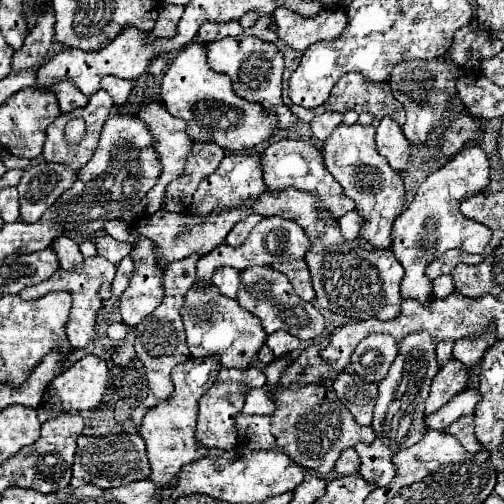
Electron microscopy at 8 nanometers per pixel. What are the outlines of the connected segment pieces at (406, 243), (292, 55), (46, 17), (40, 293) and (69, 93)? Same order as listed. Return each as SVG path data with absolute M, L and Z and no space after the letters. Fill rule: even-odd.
M464 147L454 159L450 159L442 169L430 173L426 181L418 187L414 201L408 209L394 221L392 227L392 253L404 267L404 277L400 283L402 299L416 299L424 307L430 305L432 281L426 277L426 265L448 249L462 249L466 253L482 253L490 243L492 231L488 227L464 217L460 213L460 201L484 191L490 185L490 163L486 153L476 147Z
M284 47L284 49L282 49L282 53L284 53L284 63L286 63L286 69L284 69L284 81L288 83L290 75L292 75L292 73L296 71L296 67L298 67L300 53L298 53L298 51L294 51L294 49L290 49L290 47Z
M46 5L46 9L42 9L38 13L36 29L32 29L28 33L22 49L14 53L12 69L18 71L18 69L30 67L30 69L38 71L44 55L52 47L52 37L54 37L54 13L52 13L52 7Z
M96 255L96 257L84 257L84 263L80 267L70 269L70 271L56 269L50 279L46 279L46 281L42 281L38 285L22 289L22 299L26 299L26 301L40 299L40 297L44 297L46 293L52 293L52 291L68 291L68 293L71 293L72 307L66 325L66 334L70 345L74 349L84 349L94 339L94 325L96 325L98 311L102 307L102 299L98 297L98 287L102 283L112 283L114 273L116 273L116 265L112 265L104 257L100 257L100 255Z
M68 81L58 85L58 89L48 89L48 91L54 91L54 95L58 97L62 114L88 105L88 97L84 93L78 93L78 89L74 89L74 85L70 85Z

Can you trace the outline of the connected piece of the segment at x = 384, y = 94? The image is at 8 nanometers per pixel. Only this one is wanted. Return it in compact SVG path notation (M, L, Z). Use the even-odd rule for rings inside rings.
M346 73L346 75L342 75L340 77L340 83L336 83L336 87L332 89L332 95L330 95L330 99L322 105L322 107L318 107L318 109L302 109L302 107L292 107L292 113L294 115L298 115L298 119L300 121L310 121L312 117L316 117L316 115L322 115L322 113L326 113L326 111L338 111L338 113L346 113L346 111L356 111L356 113L370 113L372 117L376 117L376 119L382 119L382 117L392 117L398 125L402 125L402 121L404 121L404 115L406 115L406 111L402 109L402 105L398 105L398 101L394 99L394 95L390 93L390 85L388 83L372 83L372 81L368 81L366 77L362 77L360 73Z

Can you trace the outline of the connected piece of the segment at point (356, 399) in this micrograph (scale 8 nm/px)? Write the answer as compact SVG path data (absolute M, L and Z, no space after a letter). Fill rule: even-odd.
M340 373L334 379L332 389L336 391L340 401L346 405L346 409L354 415L354 419L360 425L372 423L372 411L374 411L376 397L378 397L376 383L370 383L352 373Z

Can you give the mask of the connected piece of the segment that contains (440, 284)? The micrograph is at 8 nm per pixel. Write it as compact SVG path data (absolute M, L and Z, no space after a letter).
M440 275L434 281L434 297L448 297L454 291L454 283L450 275Z

